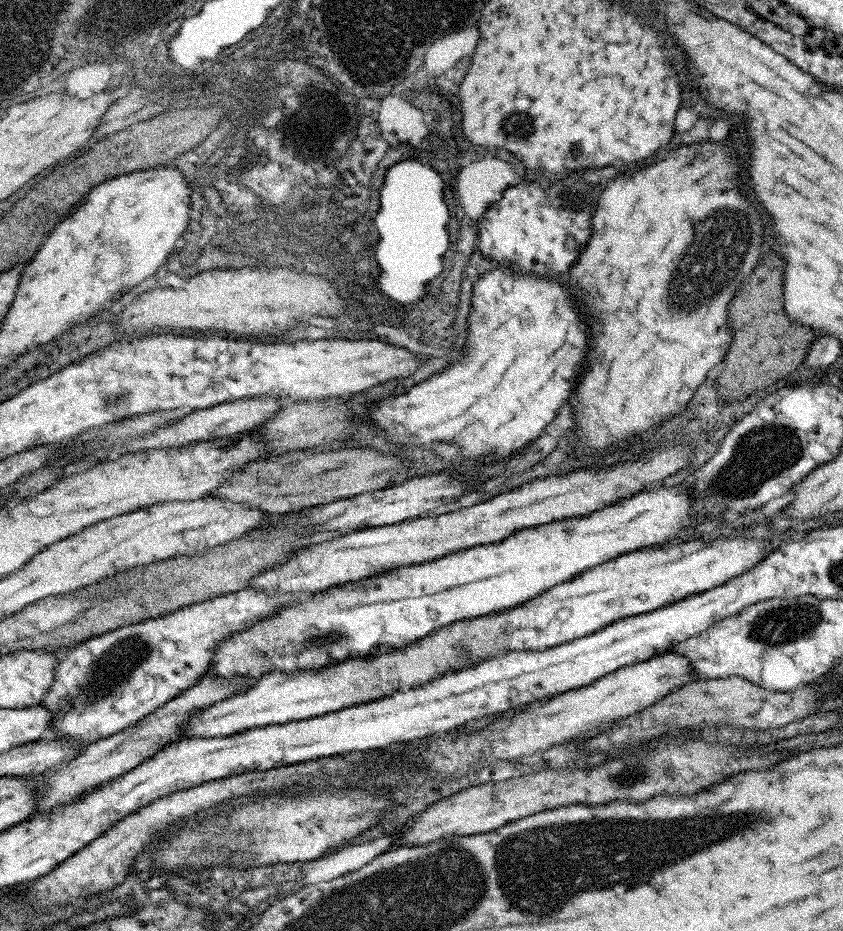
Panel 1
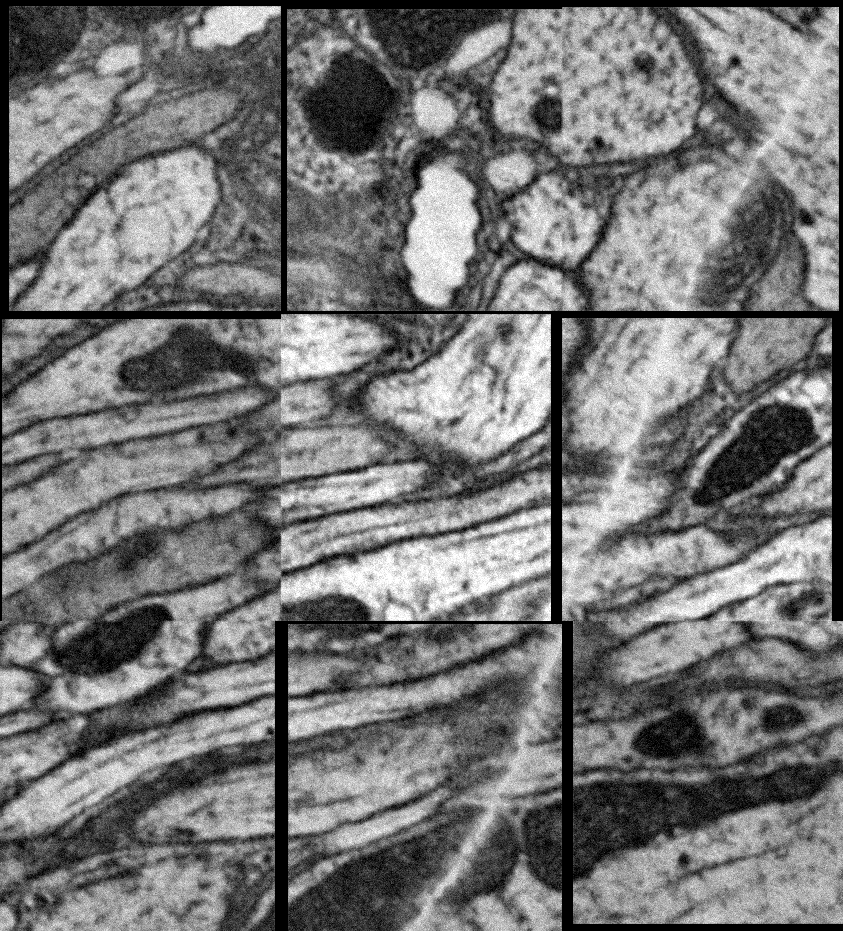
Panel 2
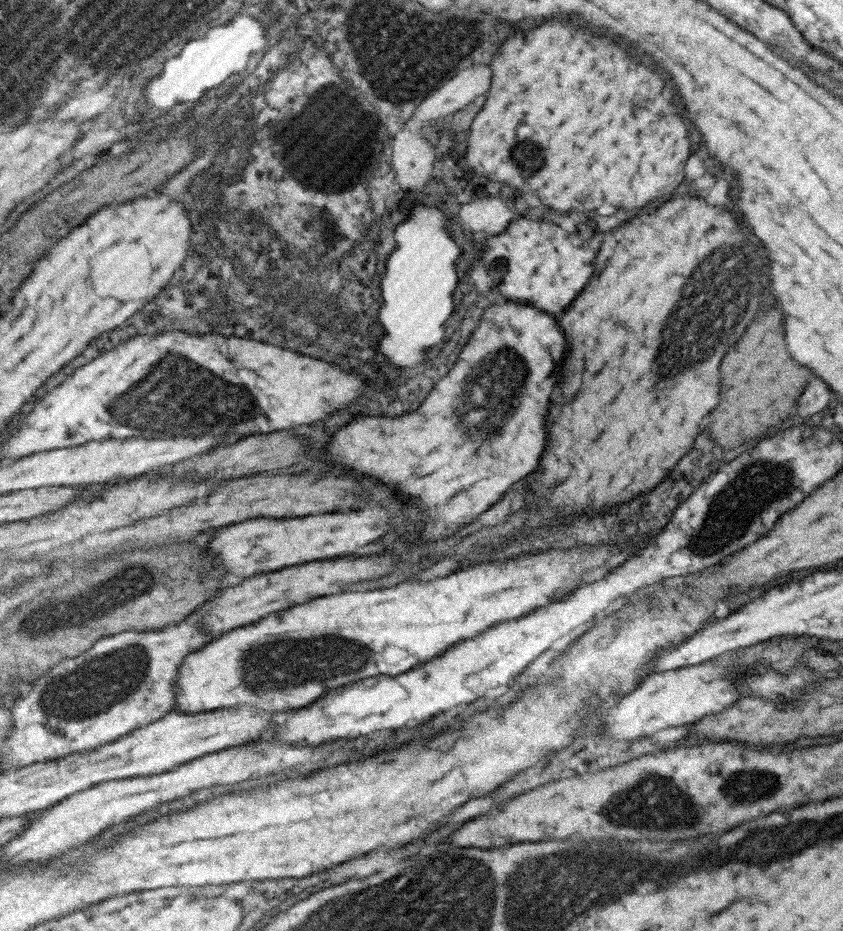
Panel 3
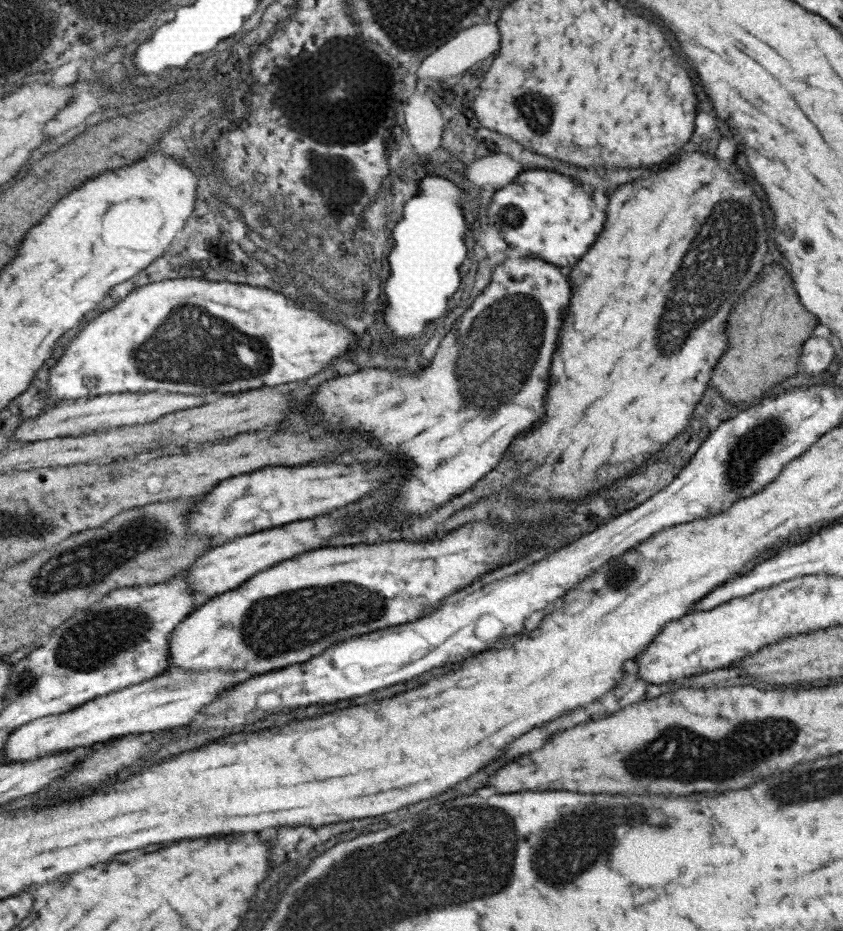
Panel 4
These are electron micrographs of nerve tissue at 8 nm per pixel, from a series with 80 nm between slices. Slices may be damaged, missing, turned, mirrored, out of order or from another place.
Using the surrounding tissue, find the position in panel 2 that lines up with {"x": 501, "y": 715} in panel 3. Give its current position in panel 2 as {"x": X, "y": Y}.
{"x": 525, "y": 673}

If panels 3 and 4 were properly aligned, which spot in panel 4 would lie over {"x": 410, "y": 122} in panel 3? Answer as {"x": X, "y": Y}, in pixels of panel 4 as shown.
{"x": 423, "y": 72}

